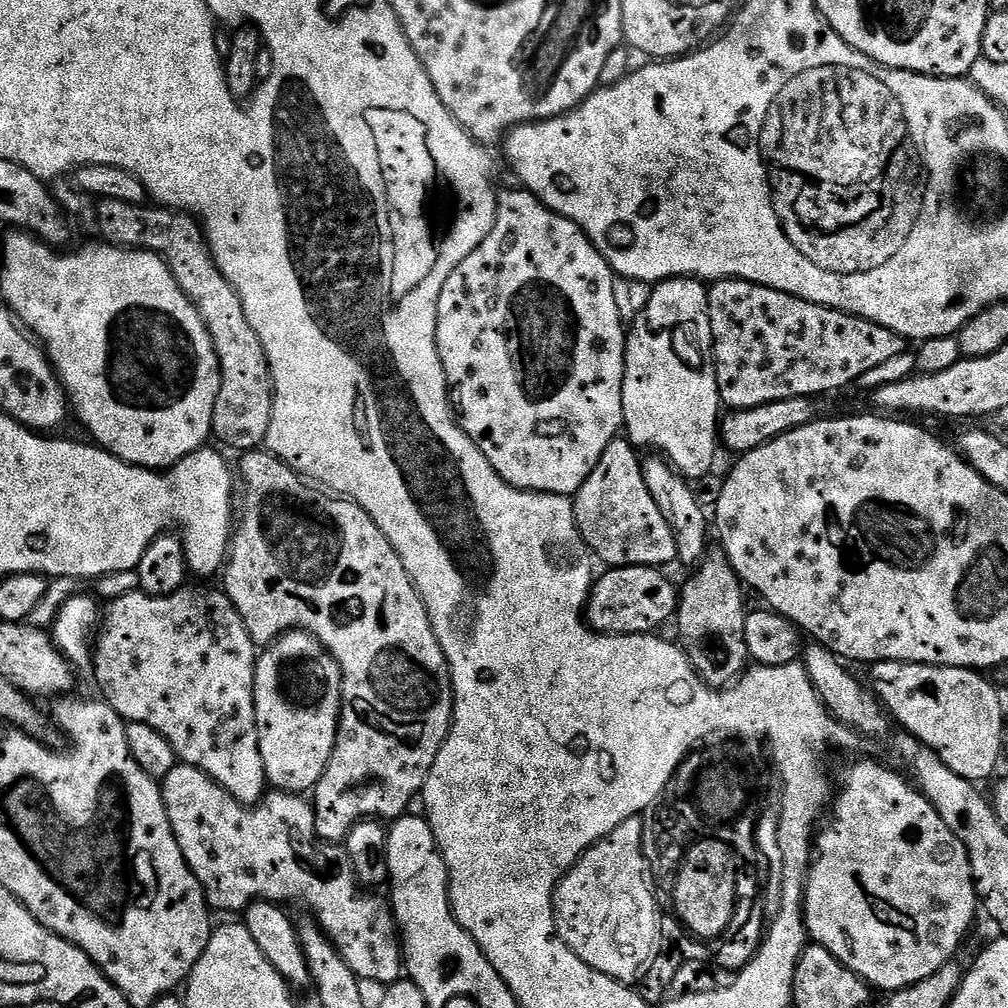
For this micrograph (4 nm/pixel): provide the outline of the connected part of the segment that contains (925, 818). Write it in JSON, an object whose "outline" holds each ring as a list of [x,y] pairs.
{"outline":[[[860,760],[852,764],[840,776],[838,791],[830,804],[832,821],[824,833],[817,835],[814,840],[814,859],[808,871],[804,885],[804,924],[808,928],[811,943],[821,944],[842,966],[846,966],[858,978],[862,978],[865,984],[873,989],[881,988],[884,994],[900,992],[903,988],[913,988],[918,982],[930,978],[942,966],[953,963],[956,951],[972,924],[972,919],[978,912],[978,897],[976,894],[976,883],[972,877],[972,867],[966,846],[954,838],[954,830],[938,818],[938,810],[934,810],[932,803],[920,793],[920,789],[913,786],[907,779],[903,780],[892,768],[879,764],[876,760]]]}

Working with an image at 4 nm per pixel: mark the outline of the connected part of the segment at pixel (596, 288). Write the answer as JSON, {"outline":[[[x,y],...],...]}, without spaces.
{"outline":[[[515,186],[509,192],[501,191],[496,202],[496,221],[494,230],[446,278],[446,286],[442,286],[442,294],[436,303],[438,318],[436,319],[436,341],[438,342],[438,358],[442,358],[442,370],[448,379],[450,399],[458,417],[460,429],[468,435],[486,454],[486,462],[494,466],[494,470],[510,486],[520,488],[524,492],[545,492],[559,496],[575,497],[577,490],[594,474],[594,466],[598,466],[598,458],[610,446],[612,440],[621,435],[624,428],[624,411],[622,410],[622,386],[624,385],[624,345],[626,343],[626,325],[618,314],[618,302],[614,302],[614,275],[604,256],[590,242],[590,238],[572,220],[560,216],[553,208],[546,207],[533,192]]]}

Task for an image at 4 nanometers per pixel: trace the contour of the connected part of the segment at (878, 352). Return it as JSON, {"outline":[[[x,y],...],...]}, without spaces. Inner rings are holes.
{"outline":[[[717,280],[708,288],[708,317],[712,327],[712,354],[716,357],[716,377],[720,402],[725,409],[735,410],[752,407],[766,406],[767,403],[782,402],[783,399],[802,399],[804,397],[819,398],[827,392],[836,392],[847,384],[855,385],[866,374],[866,370],[874,370],[874,366],[882,366],[890,358],[906,351],[905,337],[899,336],[894,330],[886,326],[878,326],[861,316],[852,316],[849,312],[839,312],[837,308],[827,308],[749,280]]]}

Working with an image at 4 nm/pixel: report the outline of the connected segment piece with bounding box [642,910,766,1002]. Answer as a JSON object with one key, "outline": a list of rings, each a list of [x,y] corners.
{"outline":[[[668,910],[663,913],[664,917],[664,940],[667,943],[672,943],[672,956],[661,955],[652,964],[652,969],[645,974],[642,981],[642,995],[645,1000],[649,1002],[663,1001],[665,999],[668,987],[672,984],[672,979],[676,976],[676,971],[679,970],[680,964],[676,960],[697,960],[700,964],[717,964],[720,968],[725,968],[728,974],[735,973],[737,970],[745,968],[749,962],[748,952],[755,954],[755,950],[752,948],[752,940],[756,939],[756,928],[761,931],[765,931],[765,921],[761,921],[758,924],[747,924],[748,928],[740,928],[738,926],[732,926],[725,935],[719,937],[711,935],[709,937],[703,937],[694,930],[687,928],[686,924],[680,920],[680,917],[676,915],[675,911]]]}

